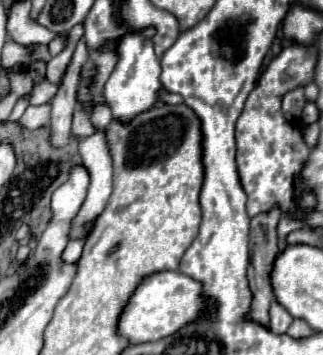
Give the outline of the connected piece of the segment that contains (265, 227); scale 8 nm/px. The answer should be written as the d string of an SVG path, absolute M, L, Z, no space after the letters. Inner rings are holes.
M278 207L258 213L252 217L250 223L250 267L248 267L248 279L252 289L252 311L250 319L256 323L268 325L268 309L274 299L270 273L274 259L278 255L278 237L276 237L276 225L282 211Z

